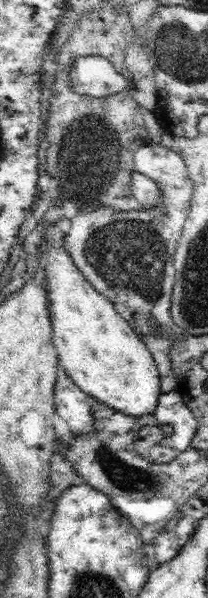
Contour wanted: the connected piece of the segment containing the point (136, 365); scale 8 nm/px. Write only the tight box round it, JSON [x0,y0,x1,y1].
[41,224,161,417]

